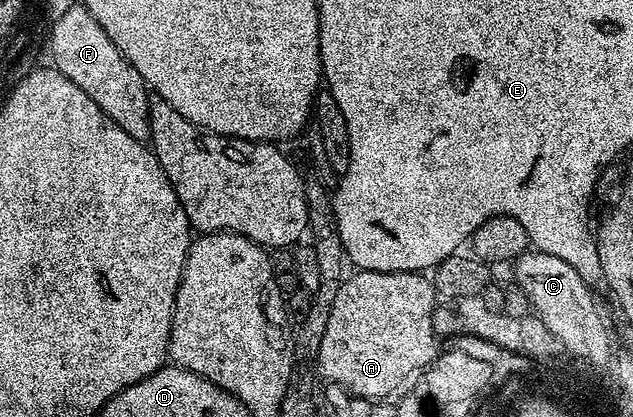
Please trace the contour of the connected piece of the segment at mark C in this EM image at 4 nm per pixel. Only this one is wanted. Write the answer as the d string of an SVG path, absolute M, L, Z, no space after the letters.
M525 250L513 263L516 286L528 295L534 316L546 324L547 329L557 337L558 344L569 349L577 358L589 363L590 368L603 371L613 359L611 339L604 319L592 295L592 288L582 278L580 270L571 267L555 255L541 250Z

